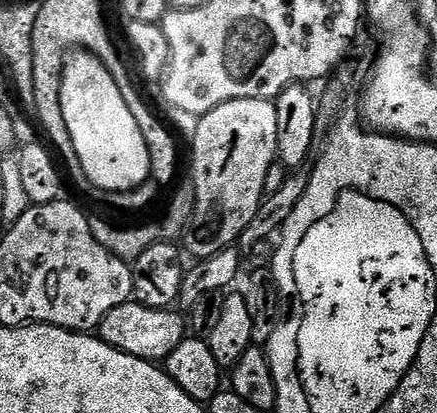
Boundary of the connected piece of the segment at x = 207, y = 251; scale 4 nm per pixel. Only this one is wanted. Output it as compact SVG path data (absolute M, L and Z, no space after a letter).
M235 99L215 107L200 118L193 133L193 218L185 230L183 249L193 259L210 257L219 251L236 246L255 211L259 211L266 194L267 171L278 160L277 136L279 127L275 124L275 104L263 99Z

